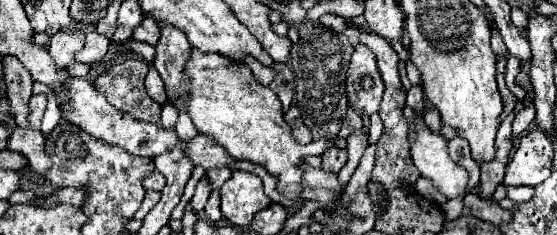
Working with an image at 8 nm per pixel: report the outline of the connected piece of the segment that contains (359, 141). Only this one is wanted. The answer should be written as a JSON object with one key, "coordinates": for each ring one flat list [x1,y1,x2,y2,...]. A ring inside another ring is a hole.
{"coordinates":[[364,126,358,128,358,130,354,130,354,132,348,136,348,146,346,146,348,162,346,162,346,166,342,168,342,172,338,174,340,184,344,188,348,186,348,182,350,182,350,178,352,178,354,170,358,168,358,162,360,162,360,158,362,158,362,154,364,154,366,146,368,146,368,130,366,130]]}

